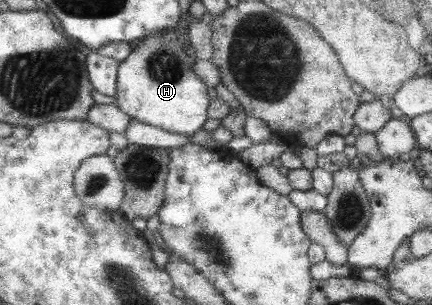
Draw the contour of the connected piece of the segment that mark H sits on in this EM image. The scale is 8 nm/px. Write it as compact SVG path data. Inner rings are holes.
M165 34L139 40L131 55L120 64L115 104L138 122L192 137L203 130L212 105L207 84L197 75L196 60L189 56L181 40L169 39Z

